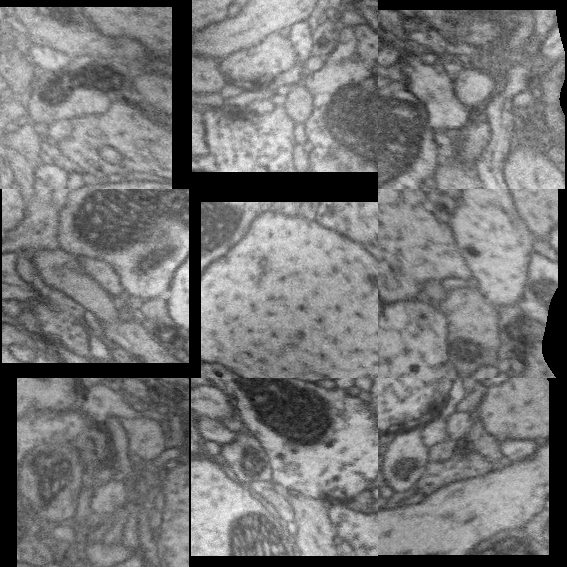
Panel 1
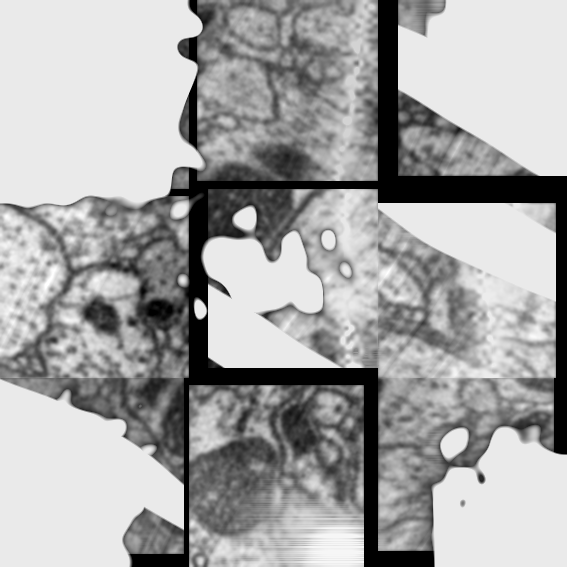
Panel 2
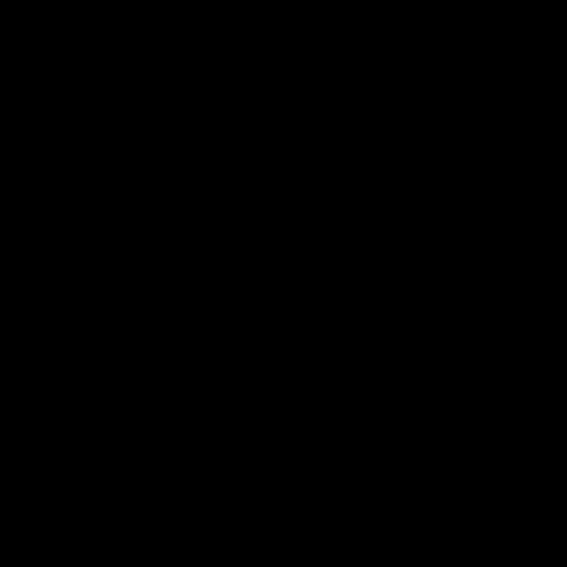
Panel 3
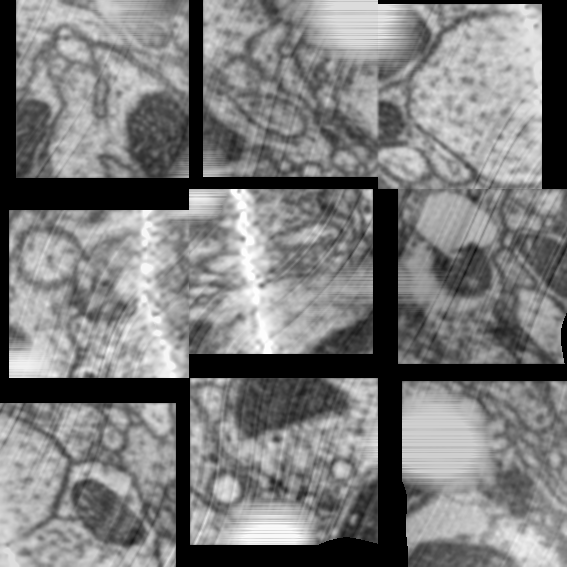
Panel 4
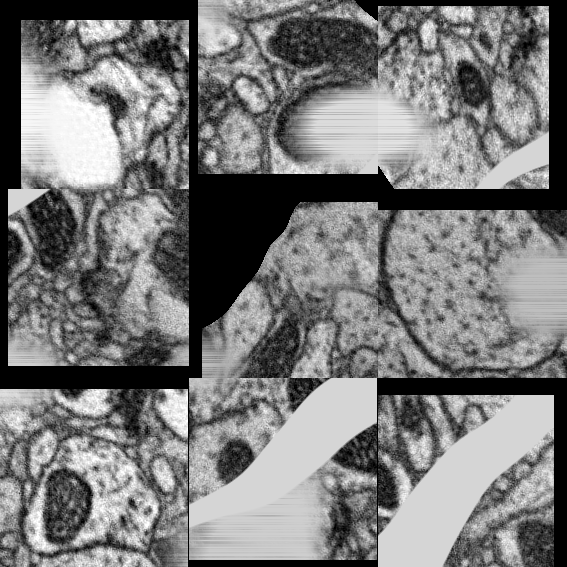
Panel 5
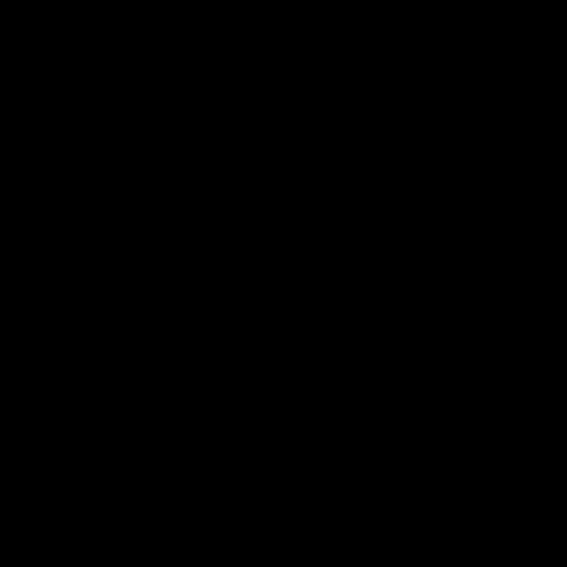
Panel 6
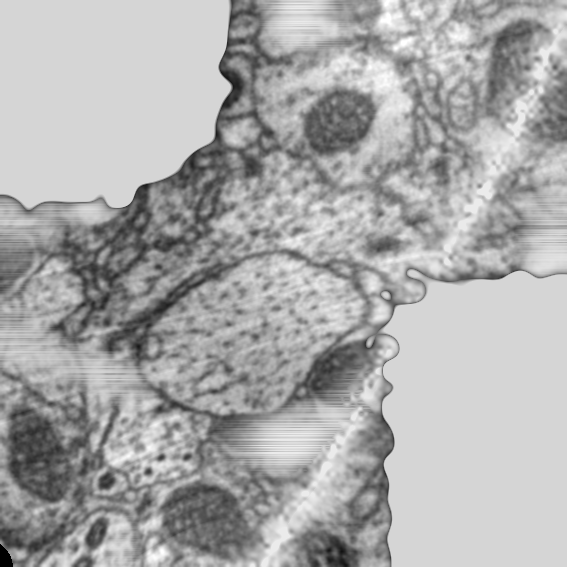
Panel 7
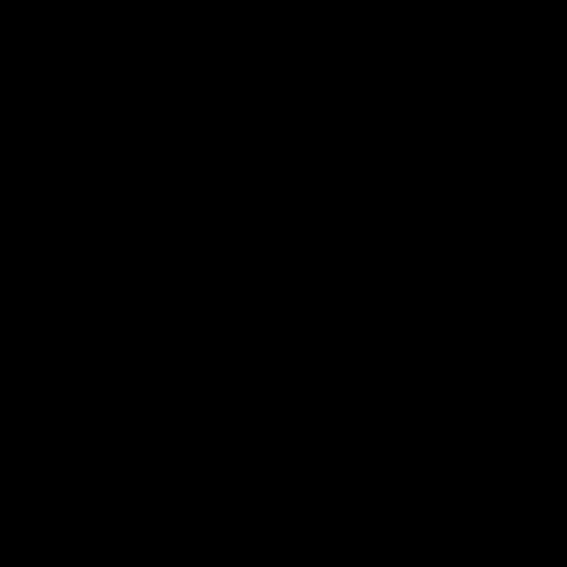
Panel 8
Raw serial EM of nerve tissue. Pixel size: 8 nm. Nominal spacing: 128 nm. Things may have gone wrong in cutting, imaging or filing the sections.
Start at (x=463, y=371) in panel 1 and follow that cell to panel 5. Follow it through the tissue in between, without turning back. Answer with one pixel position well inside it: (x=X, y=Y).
(x=364, y=319)

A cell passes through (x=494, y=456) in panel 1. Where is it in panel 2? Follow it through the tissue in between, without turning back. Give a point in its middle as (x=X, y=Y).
(x=172, y=370)

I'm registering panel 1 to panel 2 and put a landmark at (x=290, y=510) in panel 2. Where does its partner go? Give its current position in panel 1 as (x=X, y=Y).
(x=439, y=169)

